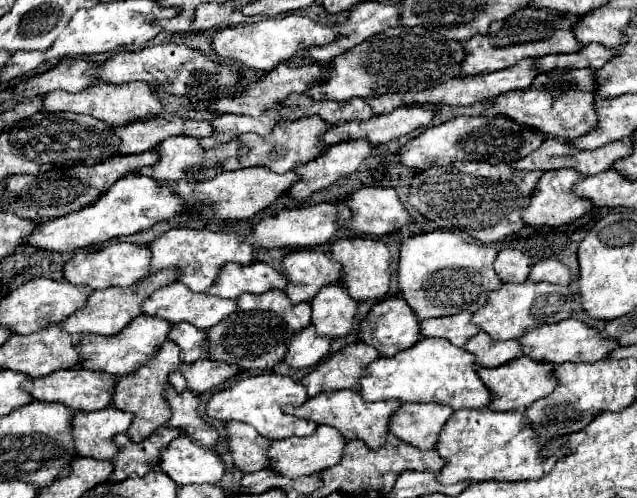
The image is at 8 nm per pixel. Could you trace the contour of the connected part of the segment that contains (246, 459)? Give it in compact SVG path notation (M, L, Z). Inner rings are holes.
M238 421L226 423L226 429L228 429L228 445L232 451L232 459L234 465L238 465L238 469L246 473L270 469L268 445L272 441L268 437L256 433L252 425Z

